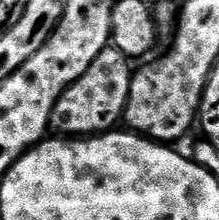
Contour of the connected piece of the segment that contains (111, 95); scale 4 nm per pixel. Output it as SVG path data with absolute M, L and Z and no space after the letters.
M112 44L88 64L88 72L80 76L56 100L56 108L52 108L50 130L55 135L67 138L85 138L96 134L113 131L114 126L123 121L128 104L128 92L132 88L132 62Z

